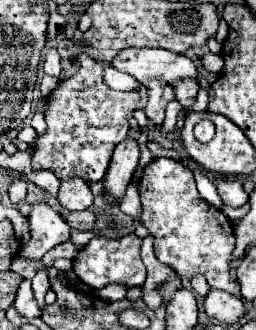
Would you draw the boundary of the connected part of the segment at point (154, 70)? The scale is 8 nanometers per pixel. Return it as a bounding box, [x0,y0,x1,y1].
[114,48,196,126]

